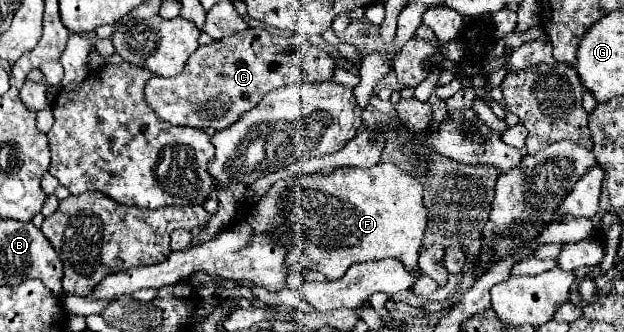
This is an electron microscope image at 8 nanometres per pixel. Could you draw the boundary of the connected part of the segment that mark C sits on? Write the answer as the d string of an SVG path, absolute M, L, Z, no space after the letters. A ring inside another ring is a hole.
M261 27L255 29L245 29L237 35L229 35L225 39L217 39L211 41L209 45L199 47L191 59L185 65L185 71L177 77L153 77L147 83L145 89L145 97L149 101L149 105L157 111L157 115L165 121L169 121L171 125L187 125L187 127L197 127L203 131L221 131L229 125L233 125L245 111L257 107L257 103L261 103L261 99L279 87L285 85L293 85L297 81L311 81L311 83L319 83L319 81L327 81L333 79L333 73L337 69L335 59L327 52L321 49L321 44L326 44L321 36L307 36L301 34L293 34L291 36L273 34Z

